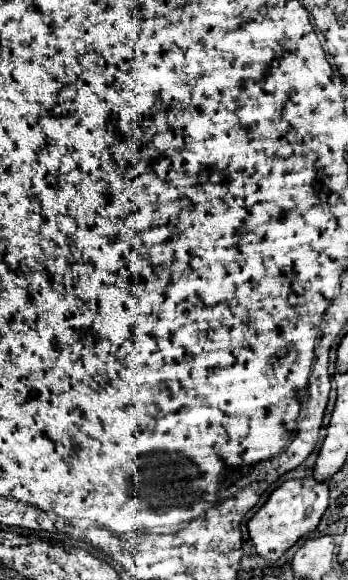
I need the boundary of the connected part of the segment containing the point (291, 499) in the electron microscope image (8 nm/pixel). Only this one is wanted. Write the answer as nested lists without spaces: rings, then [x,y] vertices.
[[[313,477],[309,479],[289,479],[279,485],[267,499],[267,503],[249,519],[247,529],[257,553],[275,563],[279,557],[293,547],[301,537],[309,535],[317,529],[325,509],[329,505],[329,489],[327,483],[319,483]]]

